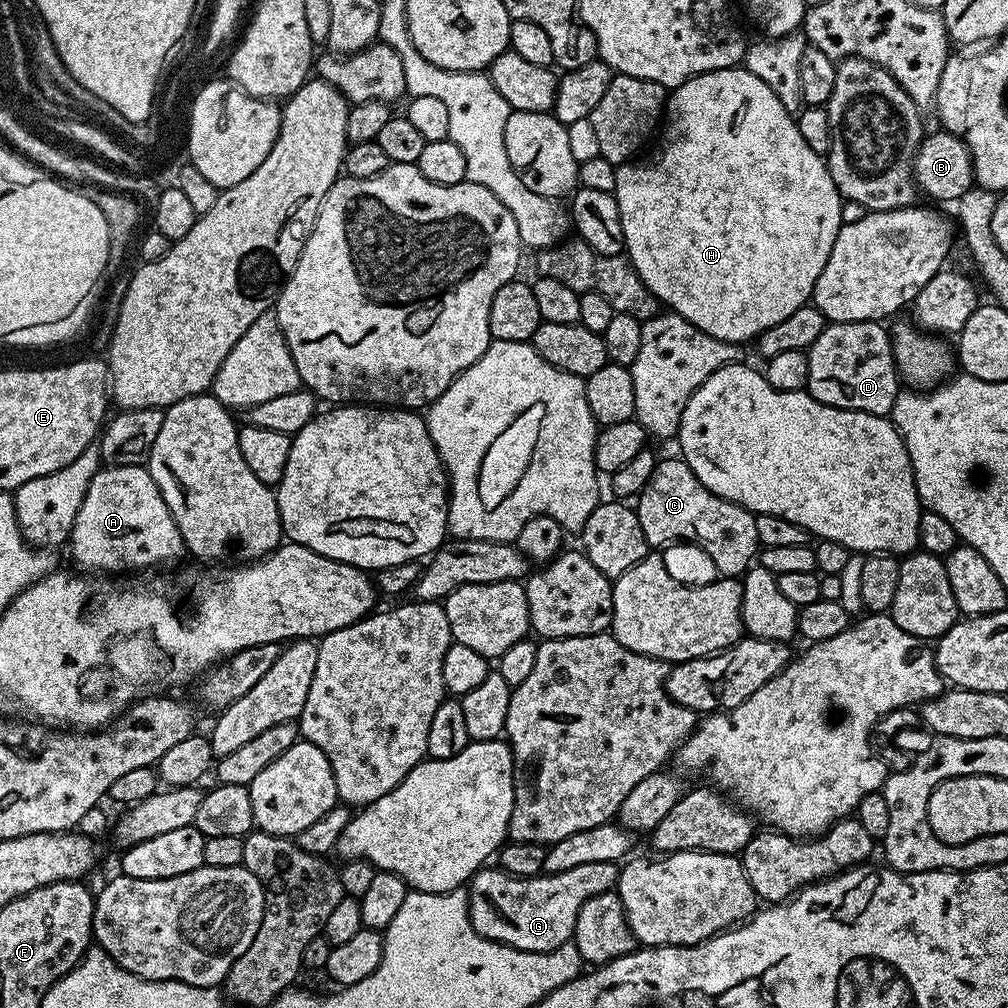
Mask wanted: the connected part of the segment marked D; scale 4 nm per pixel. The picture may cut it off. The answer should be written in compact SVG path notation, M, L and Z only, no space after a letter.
M878 320L825 323L822 334L818 334L812 347L807 349L810 374L806 390L809 394L826 406L887 417L894 406L896 395L902 391L902 380L892 353L892 337L889 329L884 327Z

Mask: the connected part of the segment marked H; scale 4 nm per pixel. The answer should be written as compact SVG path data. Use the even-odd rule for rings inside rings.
M744 66L703 72L671 89L662 117L662 132L663 128L664 145L656 160L649 164L629 162L619 165L616 170L614 195L618 202L618 214L622 218L624 252L642 282L646 282L665 309L686 318L686 322L719 340L738 345L743 345L744 340L755 341L756 337L770 330L770 326L786 322L794 310L811 301L818 274L822 274L822 266L826 266L826 258L830 258L834 238L838 238L838 230L845 219L841 194L834 186L834 178L830 178L825 157L806 146L806 138L802 138L793 113L782 106L777 95L761 78L748 72Z

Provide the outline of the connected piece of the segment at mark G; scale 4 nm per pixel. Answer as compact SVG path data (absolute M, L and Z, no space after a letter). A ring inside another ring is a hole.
M589 862L586 866L574 866L574 870L550 872L534 878L518 878L500 871L499 867L485 866L467 885L468 916L472 919L474 930L478 930L482 938L509 944L527 952L549 952L572 940L572 931L578 922L578 910L582 910L582 902L594 898L594 894L613 891L619 879L620 868L610 862Z

